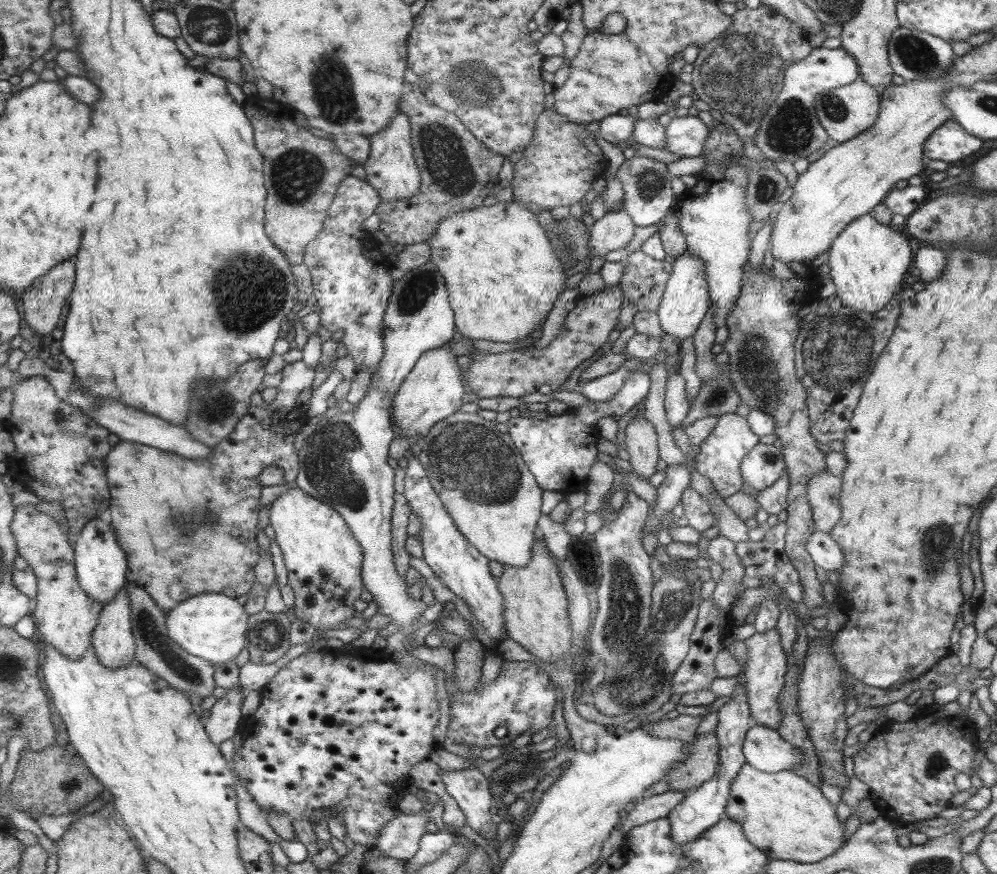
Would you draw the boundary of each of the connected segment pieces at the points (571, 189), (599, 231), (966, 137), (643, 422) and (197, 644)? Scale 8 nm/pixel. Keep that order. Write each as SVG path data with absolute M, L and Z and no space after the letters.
M545 108L535 123L534 139L521 152L521 158L512 163L513 174L510 182L513 191L513 202L523 205L535 204L542 210L551 210L555 207L570 206L581 203L583 194L593 186L595 176L603 170L603 156L601 148L595 146L593 134L589 134L583 125L567 120L567 116L559 116L557 108Z
M623 209L606 212L588 230L593 254L604 256L608 252L625 248L632 240L634 228L631 218Z
M949 119L927 138L923 156L925 160L955 162L981 148L981 139L971 136L960 124Z
M639 411L631 418L624 429L625 448L628 454L628 462L633 472L648 480L651 474L655 474L657 464L657 448L655 448L654 425Z
M219 593L191 596L165 612L165 616L167 636L191 656L198 656L213 665L233 660L245 644L247 614L233 597Z

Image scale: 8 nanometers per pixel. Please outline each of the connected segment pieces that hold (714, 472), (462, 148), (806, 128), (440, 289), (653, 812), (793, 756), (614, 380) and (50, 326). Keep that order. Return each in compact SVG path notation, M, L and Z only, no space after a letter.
M728 413L717 417L717 422L709 436L701 441L699 452L694 458L694 470L702 477L710 480L712 488L721 498L731 496L743 487L739 468L742 464L743 456L750 451L758 442L758 436L749 430L749 425L744 417L733 413Z
M415 83L402 85L399 97L401 112L409 117L410 140L413 145L414 160L418 166L418 172L421 174L422 186L419 187L419 192L415 196L411 196L407 200L398 200L394 204L381 202L375 210L374 214L379 217L378 230L387 237L388 248L393 243L410 245L428 242L442 220L458 214L459 211L481 207L481 202L487 196L487 192L491 190L491 186L497 184L497 174L499 174L499 168L503 162L503 158L499 158L497 153L479 141L454 115L454 112L447 112L446 109L431 104L431 101L426 99L423 91L421 92Z
M815 47L805 59L786 68L785 80L778 98L771 103L762 120L762 126L755 135L755 146L767 160L787 160L793 163L797 158L806 158L828 139L826 129L814 112L814 96L819 92L845 86L859 77L857 64L851 54L840 48Z
M428 261L422 266L417 266L405 272L405 275L399 280L394 281L394 292L390 296L389 306L386 308L385 320L383 320L383 338L384 344L386 346L385 352L383 354L382 362L379 362L379 366L375 369L375 373L370 376L370 383L367 389L367 393L363 395L363 398L357 403L357 407L351 412L341 413L337 412L333 414L330 418L321 419L319 425L315 426L314 431L305 438L301 448L297 451L297 458L299 459L298 474L296 479L293 480L293 485L303 489L303 492L306 492L307 495L319 498L323 504L330 505L332 509L335 509L335 512L339 513L339 516L342 516L346 521L346 524L349 526L350 531L354 534L355 540L359 542L362 546L363 552L363 562L362 562L362 581L366 585L367 592L373 596L373 602L377 604L377 613L383 614L389 618L389 629L402 629L409 628L413 622L417 623L416 628L411 628L411 630L417 630L423 622L421 614L425 610L426 605L423 601L419 599L413 599L409 597L407 593L407 588L405 588L405 582L403 582L404 577L401 577L397 571L395 571L395 563L393 563L393 556L391 556L391 536L389 536L389 518L391 518L391 506L393 506L393 470L387 466L387 448L391 444L391 438L393 438L393 432L391 432L390 424L390 412L389 404L392 402L394 394L398 391L399 385L403 382L403 379L409 374L414 368L414 364L417 362L419 356L421 356L426 351L433 350L433 348L441 348L445 344L449 344L451 340L454 340L455 335L455 324L454 324L454 311L450 307L450 298L449 290L446 288L446 282L443 280L441 274L437 273L436 267Z
M671 790L643 797L643 800L640 800L631 812L627 812L623 820L619 820L619 827L615 827L615 830L626 833L633 827L666 818L669 812L683 800L683 797L685 792L671 792Z
M756 724L748 728L742 743L745 762L766 773L801 768L807 760L770 729Z
M621 366L609 374L585 381L580 384L578 391L588 398L590 402L607 402L607 400L611 400L613 394L623 386L623 380L625 380L631 372L638 372L638 370L629 370Z
M69 260L65 264L55 266L47 276L40 276L39 279L35 280L33 286L27 288L21 295L24 320L29 327L39 335L49 336L57 328L61 314L63 314L63 308L65 308L67 300L71 298L73 290L75 290L75 264Z

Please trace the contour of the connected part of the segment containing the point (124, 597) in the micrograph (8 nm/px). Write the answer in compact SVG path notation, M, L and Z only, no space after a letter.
M127 586L119 596L104 606L99 626L95 629L92 646L99 661L118 670L135 663L134 620Z

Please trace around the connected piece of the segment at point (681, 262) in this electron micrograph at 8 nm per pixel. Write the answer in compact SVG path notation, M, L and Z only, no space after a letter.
M686 251L675 257L671 273L665 283L656 314L659 318L660 330L682 341L698 331L699 324L710 309L710 286L707 284L705 266L694 254Z

